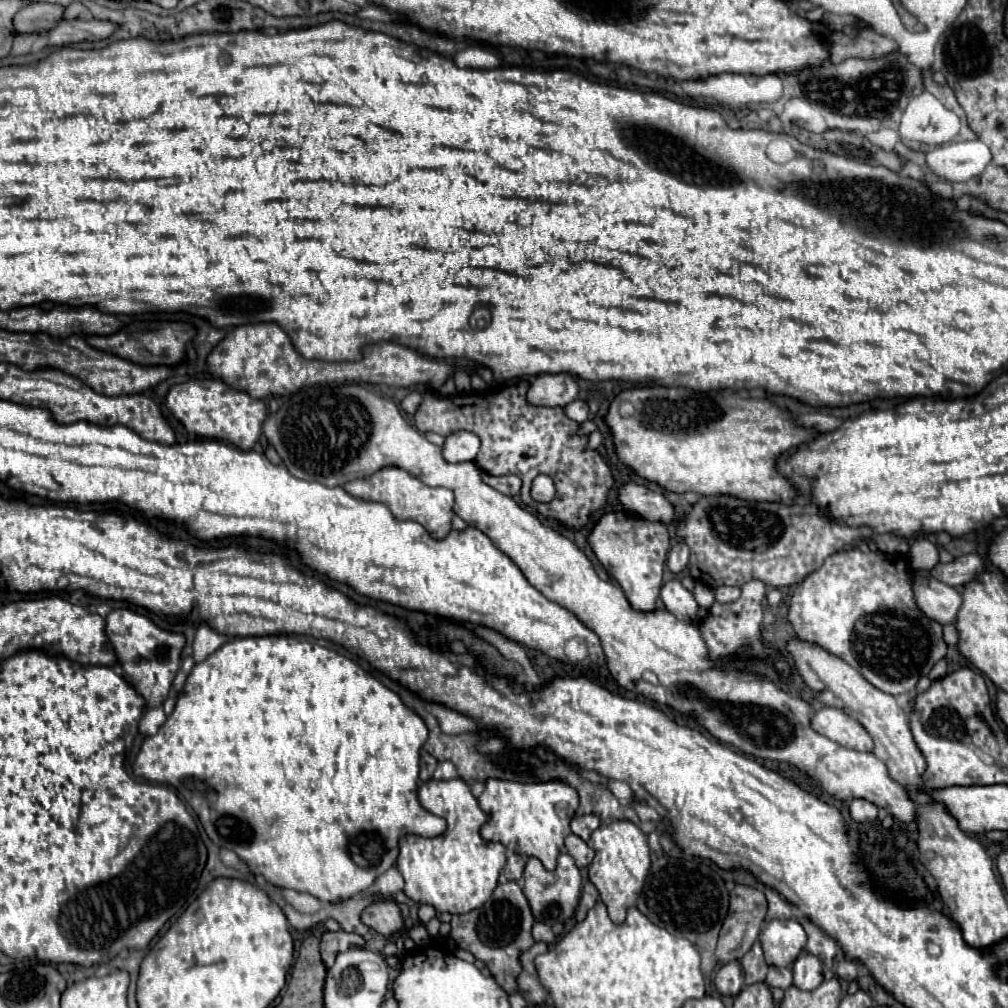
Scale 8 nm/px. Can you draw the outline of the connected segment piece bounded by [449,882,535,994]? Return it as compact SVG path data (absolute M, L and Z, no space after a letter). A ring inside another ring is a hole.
M505 882L495 888L493 896L487 900L485 906L461 916L453 916L449 936L457 942L459 948L471 952L477 960L483 960L491 970L493 978L497 980L497 984L501 984L505 992L513 994L517 992L517 976L521 972L519 954L529 950L533 944L531 936L533 922L535 920L531 908L521 886L517 882Z

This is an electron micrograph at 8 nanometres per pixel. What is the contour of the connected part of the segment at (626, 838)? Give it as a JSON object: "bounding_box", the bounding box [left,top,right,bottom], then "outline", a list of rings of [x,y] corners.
{"bounding_box":[587,820,651,924],"outline":[[[613,820],[609,824],[599,826],[587,841],[595,851],[595,858],[589,864],[589,880],[597,886],[603,904],[607,906],[609,918],[615,924],[625,922],[627,908],[635,906],[635,900],[641,894],[645,876],[651,866],[647,836],[629,820]]]}

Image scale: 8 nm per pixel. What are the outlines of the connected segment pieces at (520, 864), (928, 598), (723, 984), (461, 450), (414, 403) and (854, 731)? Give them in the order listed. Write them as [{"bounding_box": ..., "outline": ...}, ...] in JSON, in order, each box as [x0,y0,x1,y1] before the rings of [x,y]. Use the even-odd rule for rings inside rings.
[{"bounding_box":[503,852,527,880],"outline":[[[509,852],[507,864],[505,864],[505,870],[503,870],[505,876],[507,876],[507,880],[521,880],[523,870],[525,870],[525,862],[527,862],[527,856]]]},{"bounding_box":[913,572,963,624],"outline":[[[921,572],[915,574],[913,578],[913,590],[915,590],[915,602],[925,612],[925,616],[937,620],[939,624],[955,622],[957,612],[963,604],[961,592],[957,588],[951,588],[935,580],[929,572]]]},{"bounding_box":[715,962,743,996],"outline":[[[727,962],[717,970],[715,976],[715,986],[719,990],[719,994],[723,996],[737,996],[743,988],[743,970],[741,964],[735,962]]]},{"bounding_box":[443,432,479,462],"outline":[[[455,432],[443,442],[443,456],[449,462],[471,462],[479,452],[479,438],[471,432]]]},{"bounding_box":[401,390,421,414],"outline":[[[411,390],[403,400],[401,400],[401,408],[407,412],[407,414],[413,414],[421,404],[421,392],[419,390]]]},{"bounding_box":[811,706,873,752],"outline":[[[829,706],[819,708],[813,714],[811,728],[817,734],[823,734],[825,738],[841,744],[843,748],[861,750],[861,752],[873,750],[873,740],[867,734],[867,730],[857,720],[843,714],[839,708],[829,708]]]}]

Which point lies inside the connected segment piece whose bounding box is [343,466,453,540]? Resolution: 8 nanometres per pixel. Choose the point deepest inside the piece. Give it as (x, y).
(409, 499)

